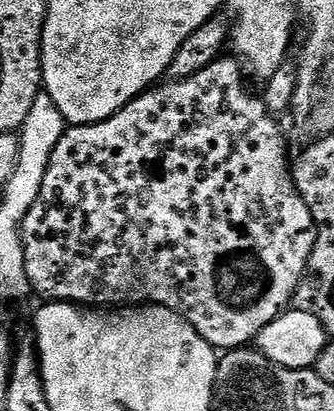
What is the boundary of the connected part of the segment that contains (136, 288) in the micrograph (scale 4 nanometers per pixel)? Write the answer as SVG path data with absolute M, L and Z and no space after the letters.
M226 60L214 61L204 67L204 71L196 71L196 75L183 81L170 81L166 85L149 88L108 119L67 128L60 143L56 143L52 151L40 195L36 195L36 203L32 203L28 215L24 215L21 228L26 274L35 294L46 297L42 299L47 302L69 301L83 307L163 305L179 313L218 351L249 346L260 335L260 331L272 323L272 319L291 308L294 293L306 273L312 247L316 243L314 220L294 186L292 157L286 154L286 137L278 126L279 118L266 109L258 93L250 93L242 78L243 66L237 60Z

